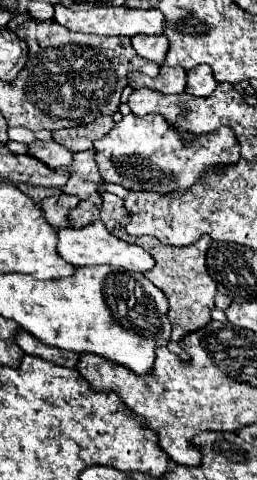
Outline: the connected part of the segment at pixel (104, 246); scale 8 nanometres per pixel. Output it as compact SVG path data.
M101 220L93 222L87 228L61 228L59 232L59 244L57 244L57 252L61 258L65 258L69 264L73 266L97 266L97 264L111 264L111 266L119 266L125 270L133 270L133 272L149 272L155 262L151 258L151 254L147 250L143 250L137 244L129 244L125 240L117 240L117 236L113 236L105 224Z

